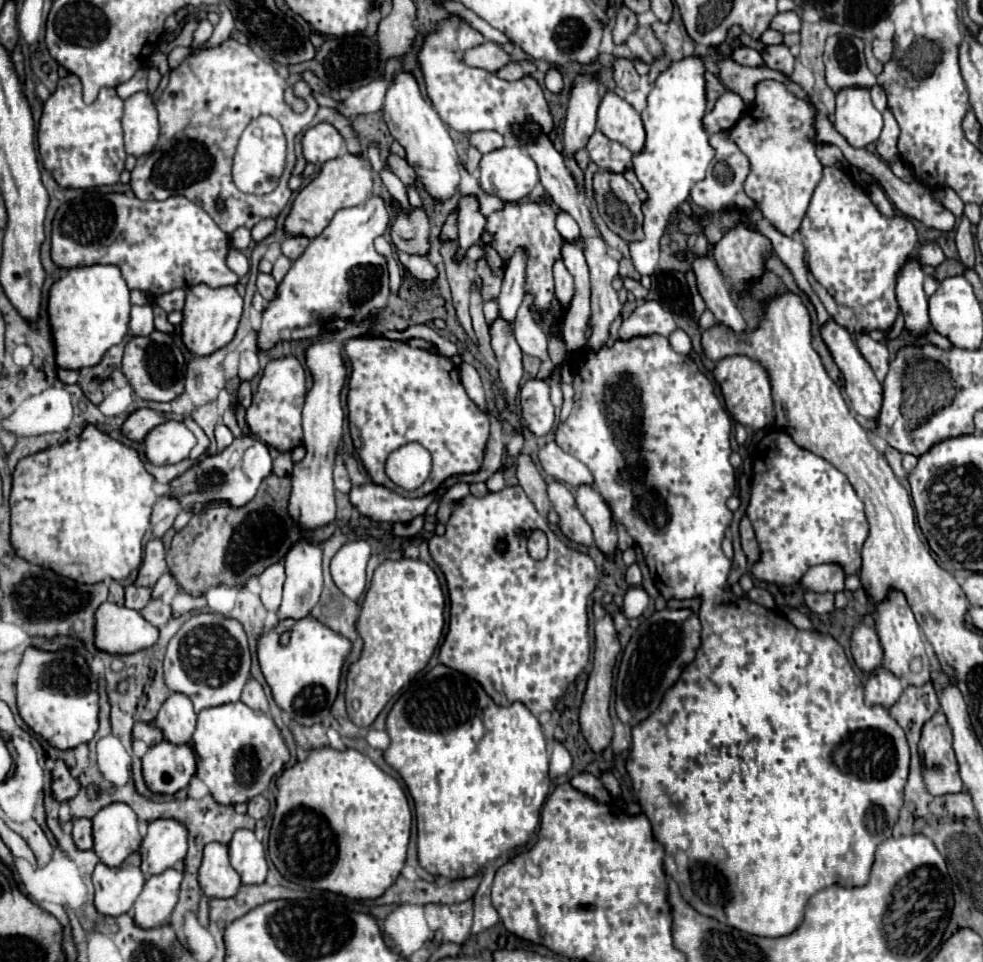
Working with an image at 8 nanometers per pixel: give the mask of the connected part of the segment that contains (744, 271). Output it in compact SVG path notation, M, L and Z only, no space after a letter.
M739 224L733 230L729 230L717 244L715 244L715 258L719 268L723 270L725 278L729 280L729 284L733 286L745 286L751 276L761 276L763 272L763 254L771 250L771 242L757 232L751 232L747 226Z

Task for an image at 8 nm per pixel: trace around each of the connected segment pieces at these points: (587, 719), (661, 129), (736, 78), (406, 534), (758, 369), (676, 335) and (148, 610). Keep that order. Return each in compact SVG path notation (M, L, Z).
M599 602L593 604L593 616L595 616L593 670L589 674L587 688L585 688L585 694L583 694L581 712L579 712L579 724L581 724L581 732L583 732L585 740L587 740L587 744L591 746L591 750L601 752L611 744L611 736L613 736L613 726L611 726L611 718L609 718L609 700L611 700L611 688L613 688L615 656L619 654L621 646L619 646L619 638L617 638L617 630L613 626L611 614L605 610L603 604L599 604Z
M685 56L677 62L671 62L669 68L659 74L659 78L655 80L653 90L649 92L647 108L641 112L643 126L645 126L645 132L647 132L647 142L645 142L643 152L633 156L633 168L635 168L635 174L637 174L639 182L647 190L649 200L643 204L645 240L629 244L633 266L641 276L653 276L655 274L655 270L659 266L659 240L665 232L669 214L689 198L689 192L697 182L705 180L705 170L707 170L711 158L715 156L715 150L709 144L709 132L703 126L703 116L707 114L707 94L705 92L707 92L707 80L705 80L703 58Z
M725 58L723 62L719 62L719 68L721 68L721 82L725 84L725 88L737 92L747 110L751 110L751 106L755 104L755 88L759 82L763 80L777 80L777 82L783 82L787 84L787 90L793 94L793 96L799 96L803 100L811 100L809 94L799 86L795 84L789 76L785 76L783 72L777 72L777 70L771 70L767 66L759 66L759 68L749 68L749 66L741 66L737 64L735 60L729 60Z
M418 516L408 523L395 523L392 527L392 534L402 538L413 538L419 535L421 531L421 525L425 522L431 522L435 526L438 524L438 520L435 516Z
M729 356L717 362L713 376L721 386L721 394L725 398L727 412L735 418L735 422L743 426L751 426L753 430L763 430L773 424L773 398L771 398L771 382L767 370L747 356Z
M679 328L669 336L669 342L681 354L689 354L691 352L691 340L689 340L689 336L683 330L679 330Z
M155 598L151 600L143 610L141 610L143 618L147 622L151 622L153 626L161 626L161 624L167 624L171 618L173 618L173 612L171 612L171 606L165 604L161 598Z

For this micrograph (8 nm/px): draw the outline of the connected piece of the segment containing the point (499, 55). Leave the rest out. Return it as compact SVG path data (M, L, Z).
M485 42L465 52L465 64L473 68L497 72L501 66L509 64L509 56L495 42Z

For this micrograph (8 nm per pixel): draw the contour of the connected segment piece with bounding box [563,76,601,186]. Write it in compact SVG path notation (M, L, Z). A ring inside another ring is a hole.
M579 76L569 98L565 128L563 128L563 158L567 170L583 186L585 172L575 164L575 152L587 146L589 136L595 132L597 108L601 102L601 84L597 78Z

